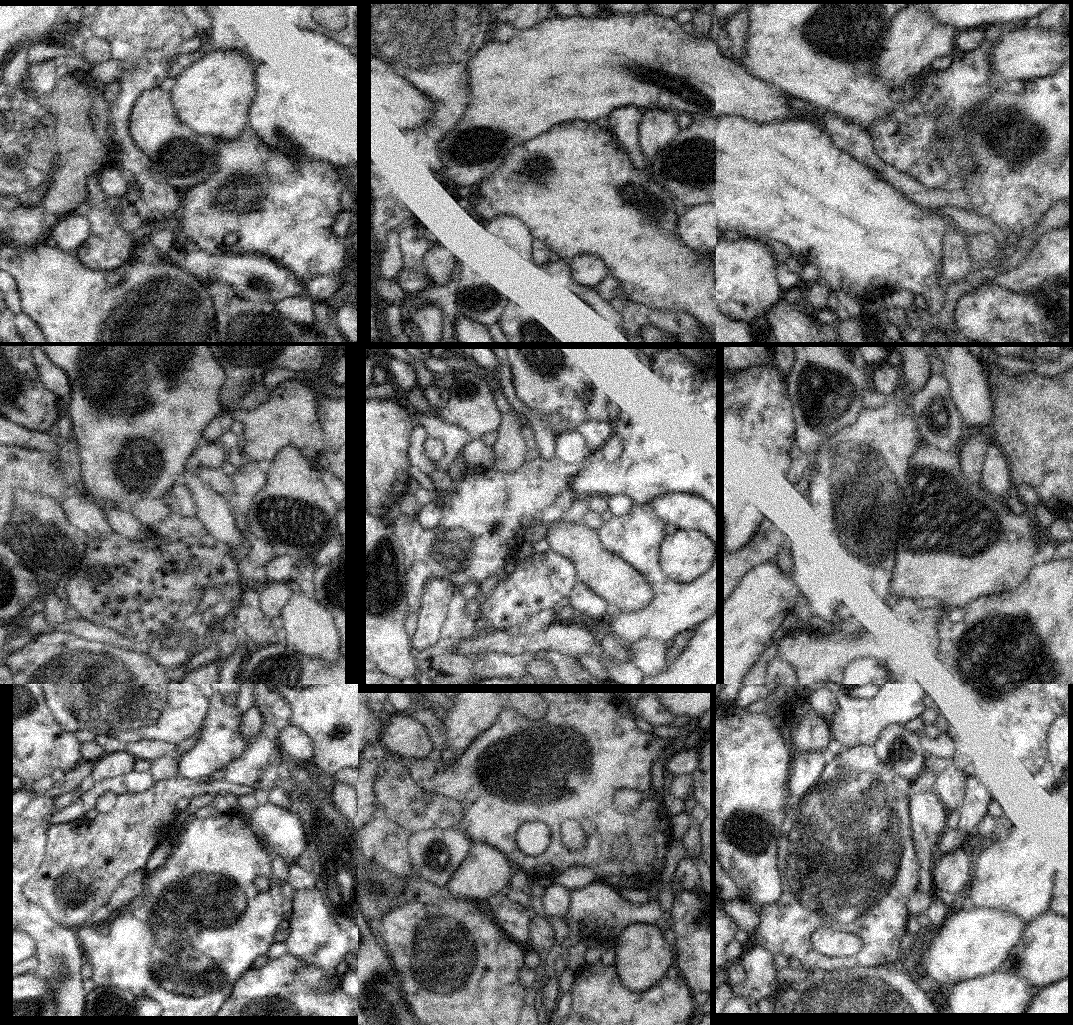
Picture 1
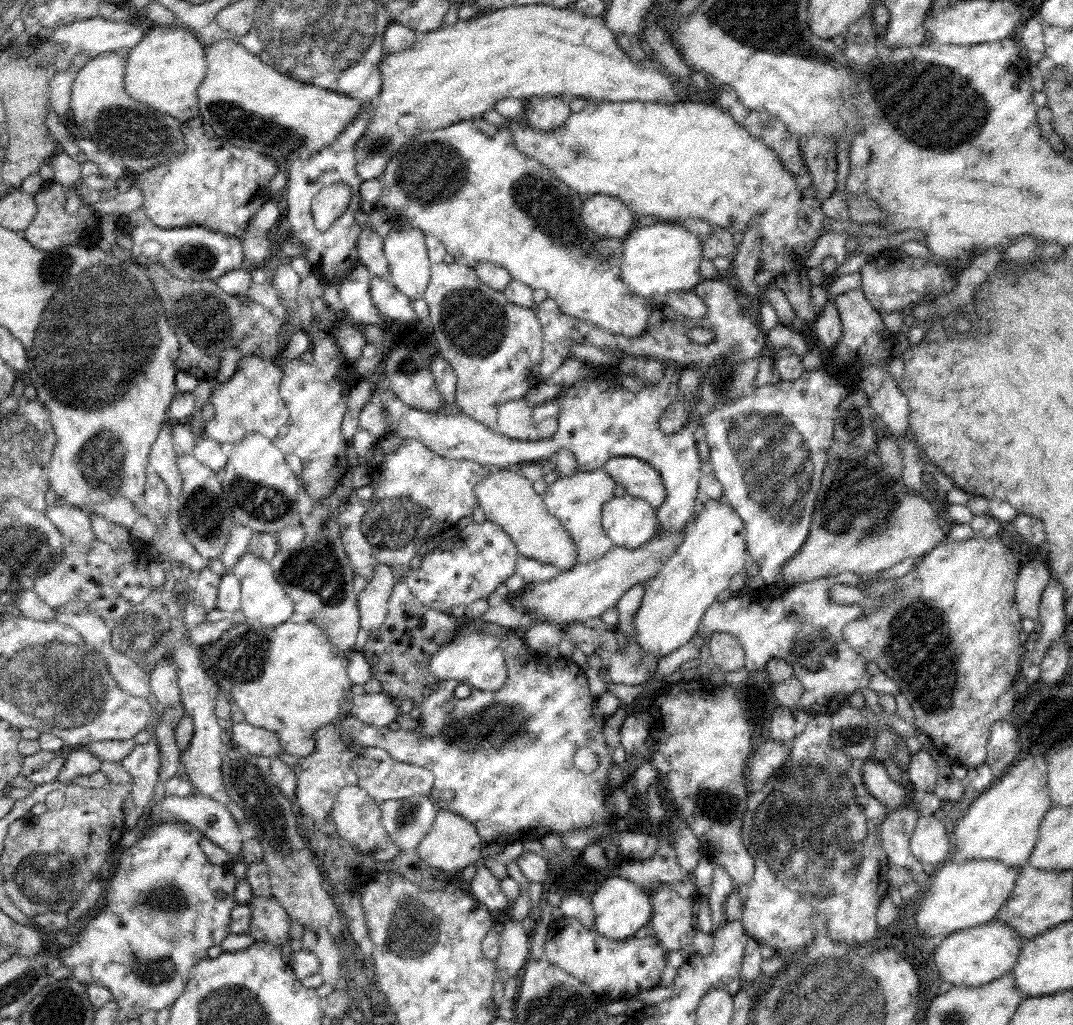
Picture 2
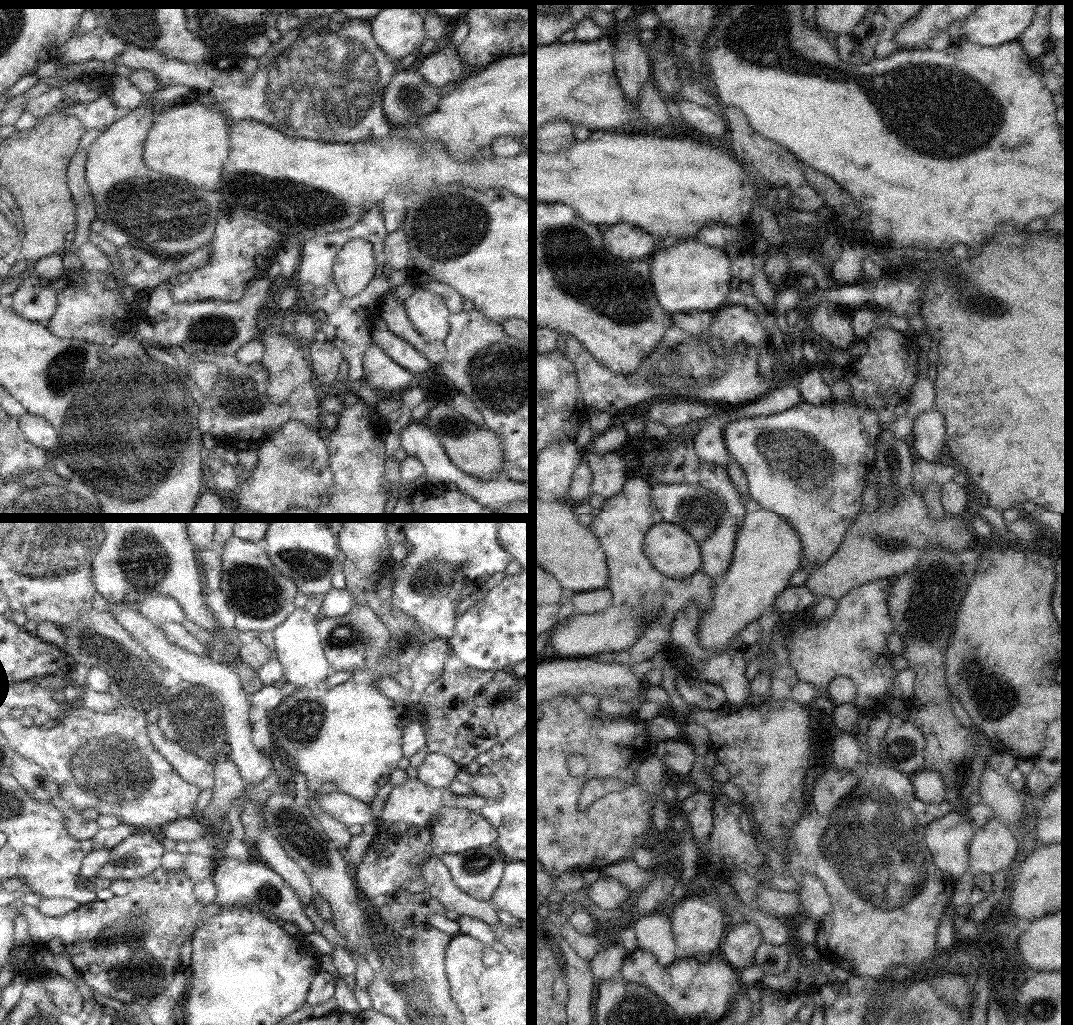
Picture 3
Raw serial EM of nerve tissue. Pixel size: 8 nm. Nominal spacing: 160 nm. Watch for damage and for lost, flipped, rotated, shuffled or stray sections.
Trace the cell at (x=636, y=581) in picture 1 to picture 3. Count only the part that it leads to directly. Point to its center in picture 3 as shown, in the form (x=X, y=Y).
(x=541, y=529)

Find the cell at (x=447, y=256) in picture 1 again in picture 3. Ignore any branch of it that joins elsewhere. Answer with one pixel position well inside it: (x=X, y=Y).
(x=395, y=317)

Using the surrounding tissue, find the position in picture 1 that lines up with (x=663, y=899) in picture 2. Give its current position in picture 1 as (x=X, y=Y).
(x=689, y=943)

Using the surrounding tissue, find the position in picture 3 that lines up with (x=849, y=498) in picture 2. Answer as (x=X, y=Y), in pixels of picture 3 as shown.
(x=891, y=509)

